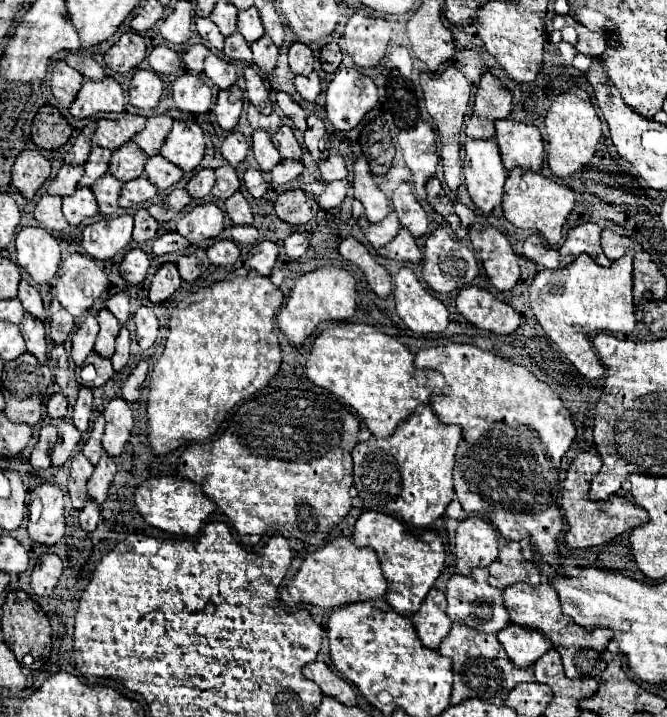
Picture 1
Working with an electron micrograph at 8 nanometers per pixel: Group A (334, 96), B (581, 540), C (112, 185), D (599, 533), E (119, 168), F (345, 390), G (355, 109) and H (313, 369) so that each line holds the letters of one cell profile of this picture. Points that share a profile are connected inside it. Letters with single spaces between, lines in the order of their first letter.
A G
B D
C
E
F H

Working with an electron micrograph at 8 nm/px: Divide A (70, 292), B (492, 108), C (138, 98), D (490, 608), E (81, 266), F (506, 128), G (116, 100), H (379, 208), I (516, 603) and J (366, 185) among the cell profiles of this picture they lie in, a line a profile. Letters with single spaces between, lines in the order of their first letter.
A E
B
C
D
F
G
H J
I

